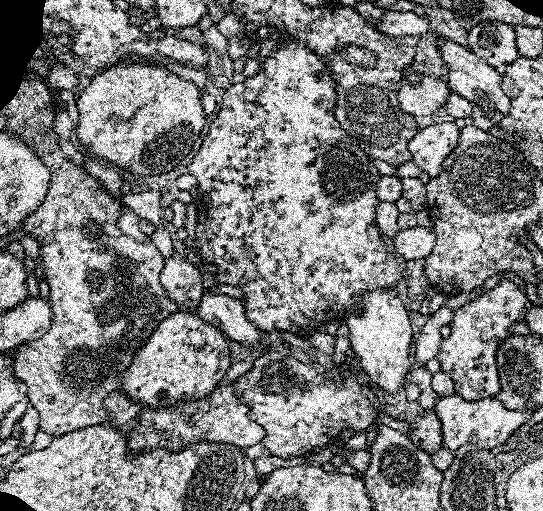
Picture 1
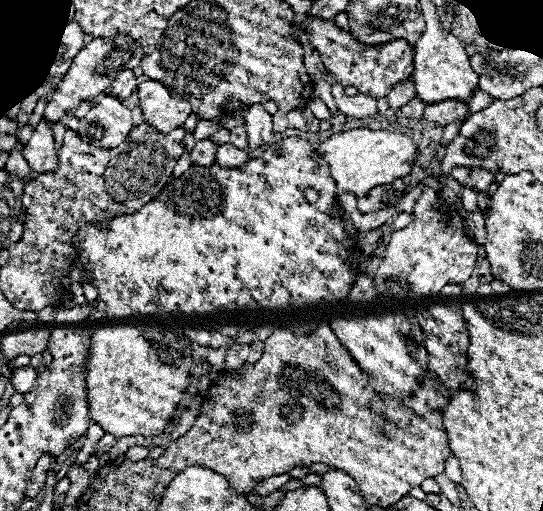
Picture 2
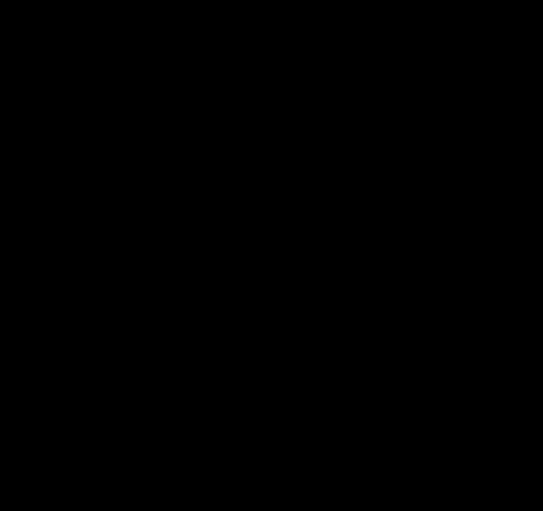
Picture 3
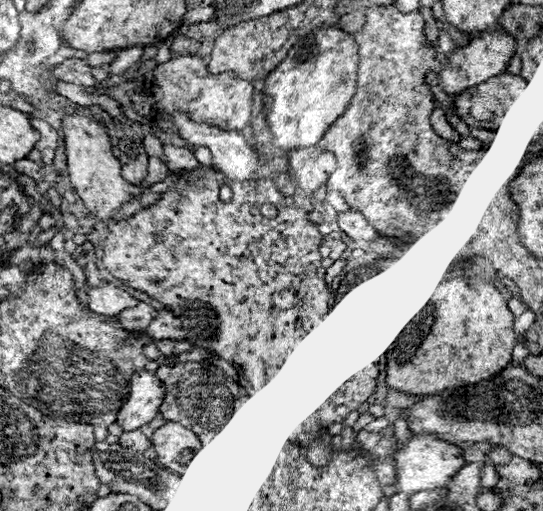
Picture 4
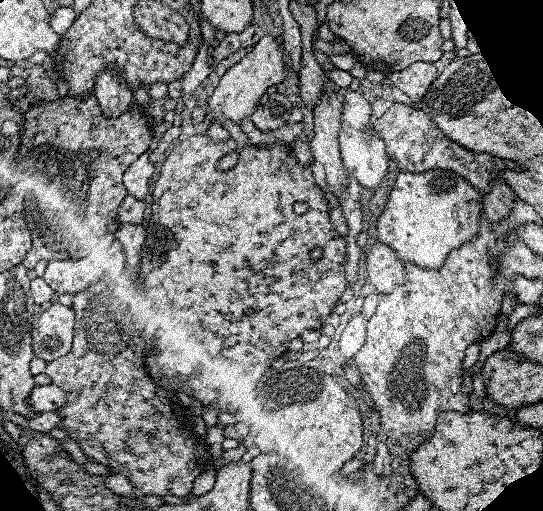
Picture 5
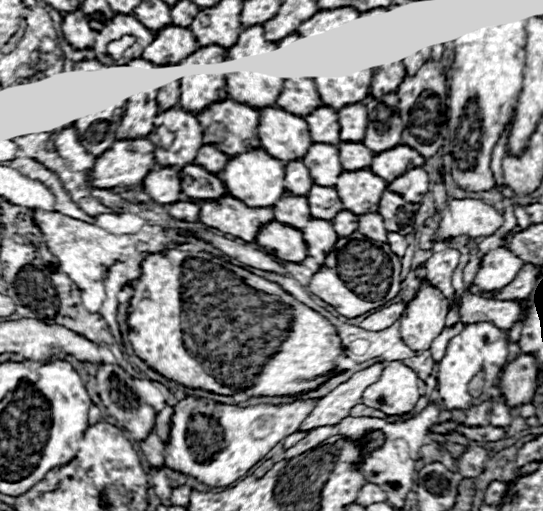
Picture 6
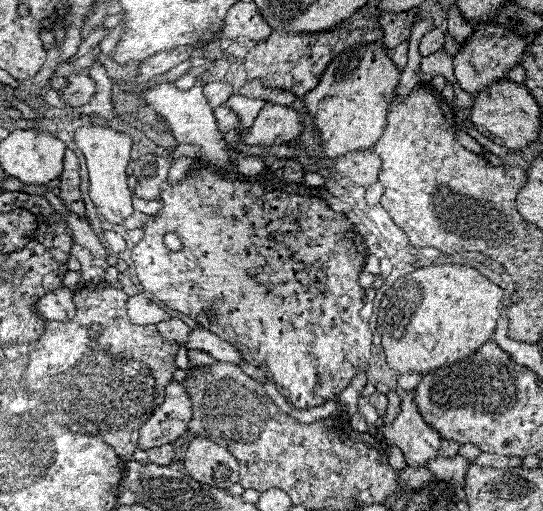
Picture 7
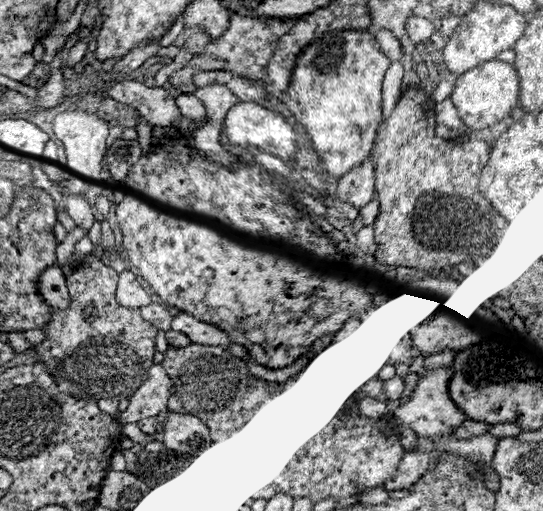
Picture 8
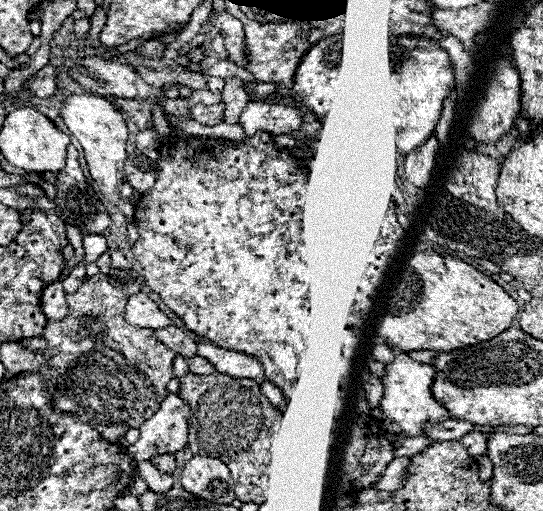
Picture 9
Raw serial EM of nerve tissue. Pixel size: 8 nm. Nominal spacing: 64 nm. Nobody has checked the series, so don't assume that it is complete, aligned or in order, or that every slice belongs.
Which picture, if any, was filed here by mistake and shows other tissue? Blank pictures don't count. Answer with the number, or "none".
6

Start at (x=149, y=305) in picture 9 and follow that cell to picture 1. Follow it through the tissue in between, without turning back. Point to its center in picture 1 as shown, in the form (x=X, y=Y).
(x=412, y=243)

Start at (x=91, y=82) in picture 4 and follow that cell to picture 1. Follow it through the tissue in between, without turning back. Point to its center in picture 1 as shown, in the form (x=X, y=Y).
(x=359, y=459)

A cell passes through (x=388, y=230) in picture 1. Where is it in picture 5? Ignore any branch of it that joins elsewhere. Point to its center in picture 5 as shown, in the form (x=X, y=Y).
(x=133, y=239)

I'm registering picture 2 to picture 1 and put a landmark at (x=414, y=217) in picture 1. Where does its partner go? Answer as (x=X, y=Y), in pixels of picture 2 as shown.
(x=234, y=126)

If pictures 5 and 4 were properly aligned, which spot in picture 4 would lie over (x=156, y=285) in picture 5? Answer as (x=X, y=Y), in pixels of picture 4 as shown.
(x=225, y=331)

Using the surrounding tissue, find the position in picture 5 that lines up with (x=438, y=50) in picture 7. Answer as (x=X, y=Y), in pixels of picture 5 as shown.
(x=529, y=278)

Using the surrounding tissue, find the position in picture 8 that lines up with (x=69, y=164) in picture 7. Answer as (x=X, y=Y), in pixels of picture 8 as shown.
(x=47, y=150)

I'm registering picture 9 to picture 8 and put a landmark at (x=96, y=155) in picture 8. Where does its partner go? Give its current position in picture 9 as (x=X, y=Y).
(x=119, y=162)

